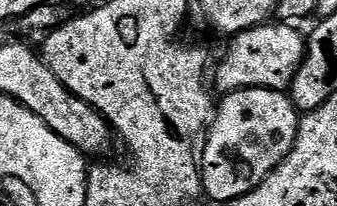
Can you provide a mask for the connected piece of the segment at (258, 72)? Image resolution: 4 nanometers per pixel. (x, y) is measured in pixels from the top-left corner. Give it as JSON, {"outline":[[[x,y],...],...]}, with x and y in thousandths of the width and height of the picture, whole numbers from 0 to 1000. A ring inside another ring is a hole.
{"outline":[[[780,117],[754,126],[742,146],[727,146],[691,170],[680,189],[682,228],[671,243],[671,267],[659,282],[659,306],[647,320],[647,417],[659,447],[685,437],[730,437],[748,427],[783,427],[786,437],[858,442],[866,388],[890,330],[890,311],[908,267],[908,184],[881,146],[872,117]]]}

